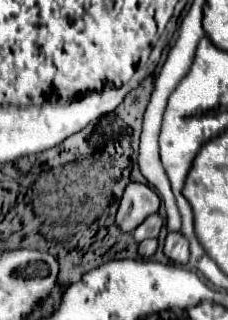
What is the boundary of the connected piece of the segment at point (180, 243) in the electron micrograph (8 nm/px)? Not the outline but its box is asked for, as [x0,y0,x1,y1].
[164,233,190,265]

